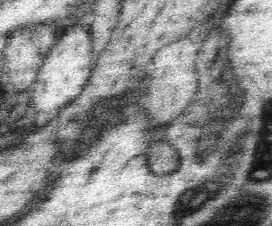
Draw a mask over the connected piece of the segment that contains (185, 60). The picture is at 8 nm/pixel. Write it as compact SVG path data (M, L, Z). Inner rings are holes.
M193 30L191 34L183 36L181 40L163 46L161 50L157 50L157 54L153 56L153 62L149 62L147 66L147 76L149 76L149 86L147 86L147 94L143 98L143 104L147 108L149 120L159 124L159 128L167 122L171 122L173 118L177 118L179 114L183 114L183 110L187 108L187 104L191 104L193 100L193 92L197 90L197 74L195 74L195 56L201 48L201 30Z

